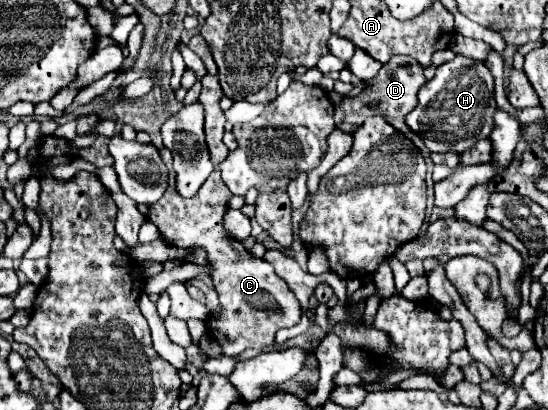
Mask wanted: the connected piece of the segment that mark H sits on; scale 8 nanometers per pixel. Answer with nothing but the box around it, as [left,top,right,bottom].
[406,54,494,152]

